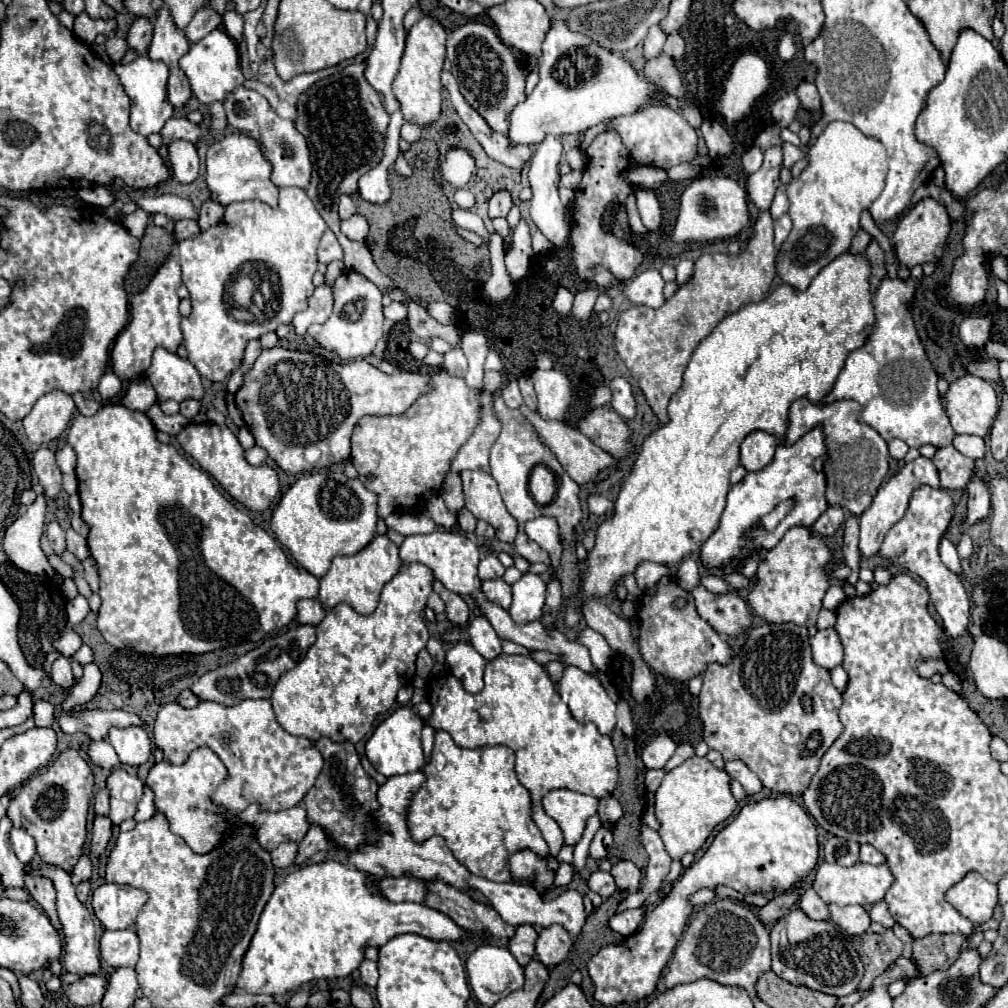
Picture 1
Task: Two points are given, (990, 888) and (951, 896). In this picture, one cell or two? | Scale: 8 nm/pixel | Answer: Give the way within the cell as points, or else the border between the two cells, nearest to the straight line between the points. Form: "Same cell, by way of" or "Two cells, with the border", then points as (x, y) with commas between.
Same cell, by way of (978, 897)

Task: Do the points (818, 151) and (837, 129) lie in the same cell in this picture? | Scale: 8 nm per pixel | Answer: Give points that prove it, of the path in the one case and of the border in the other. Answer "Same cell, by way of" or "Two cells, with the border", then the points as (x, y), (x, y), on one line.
Same cell, by way of (833, 145)

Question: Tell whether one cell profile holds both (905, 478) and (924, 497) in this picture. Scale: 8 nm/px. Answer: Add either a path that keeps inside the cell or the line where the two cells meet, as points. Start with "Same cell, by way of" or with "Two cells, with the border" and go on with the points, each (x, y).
Two cells, with the border (879, 552), (888, 531), (900, 519), (904, 518), (916, 489), (920, 489), (923, 486), (933, 487), (934, 489), (941, 488)

